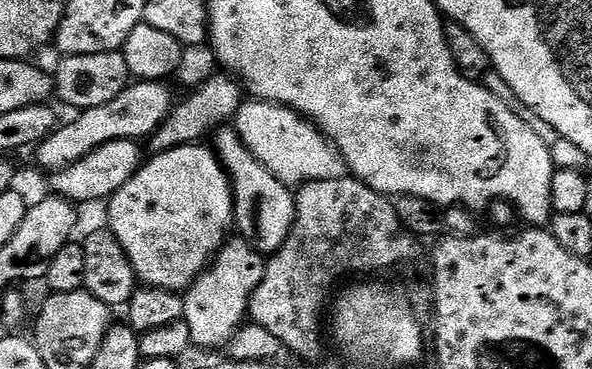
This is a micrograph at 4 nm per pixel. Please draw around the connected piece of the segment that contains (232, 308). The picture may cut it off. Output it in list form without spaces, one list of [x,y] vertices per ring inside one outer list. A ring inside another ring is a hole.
[[[229,239],[216,254],[211,265],[197,277],[183,294],[184,321],[190,327],[193,346],[223,350],[248,317],[248,304],[262,283],[265,254],[259,253],[249,241]]]

